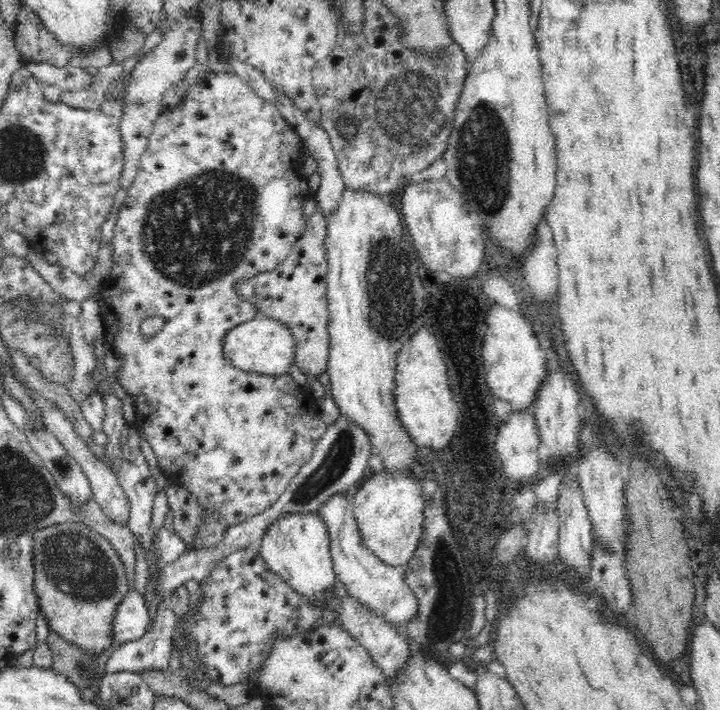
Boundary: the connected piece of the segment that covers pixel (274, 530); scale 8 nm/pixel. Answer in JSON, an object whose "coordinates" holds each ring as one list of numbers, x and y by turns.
{"coordinates":[[294,513,277,518,265,530,260,543,259,555,266,561,269,569,282,577,298,594,318,608,321,608,322,601,331,599,336,573,329,549,329,534,317,513]]}

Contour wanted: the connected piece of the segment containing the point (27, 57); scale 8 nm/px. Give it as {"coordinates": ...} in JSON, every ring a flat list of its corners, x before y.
{"coordinates":[[20,4,20,14,14,26,14,41,24,62,45,62,57,67,68,65,73,56,71,46,56,40,41,24,31,8]]}

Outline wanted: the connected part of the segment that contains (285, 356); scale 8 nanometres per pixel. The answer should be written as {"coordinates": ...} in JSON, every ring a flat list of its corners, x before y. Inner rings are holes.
{"coordinates":[[263,316,243,322,232,327,223,338,223,355,232,363,232,366,244,372,267,375,283,375,289,372,291,364,295,364,296,340,290,329,280,321]]}

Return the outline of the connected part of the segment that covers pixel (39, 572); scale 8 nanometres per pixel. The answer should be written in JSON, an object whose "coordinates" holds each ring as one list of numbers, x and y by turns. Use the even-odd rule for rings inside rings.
{"coordinates":[[64,522,36,531,33,535,34,590,38,606,49,628,89,656,99,656,115,645,111,639,112,619,118,604,128,594,125,566,109,540,80,522]]}

